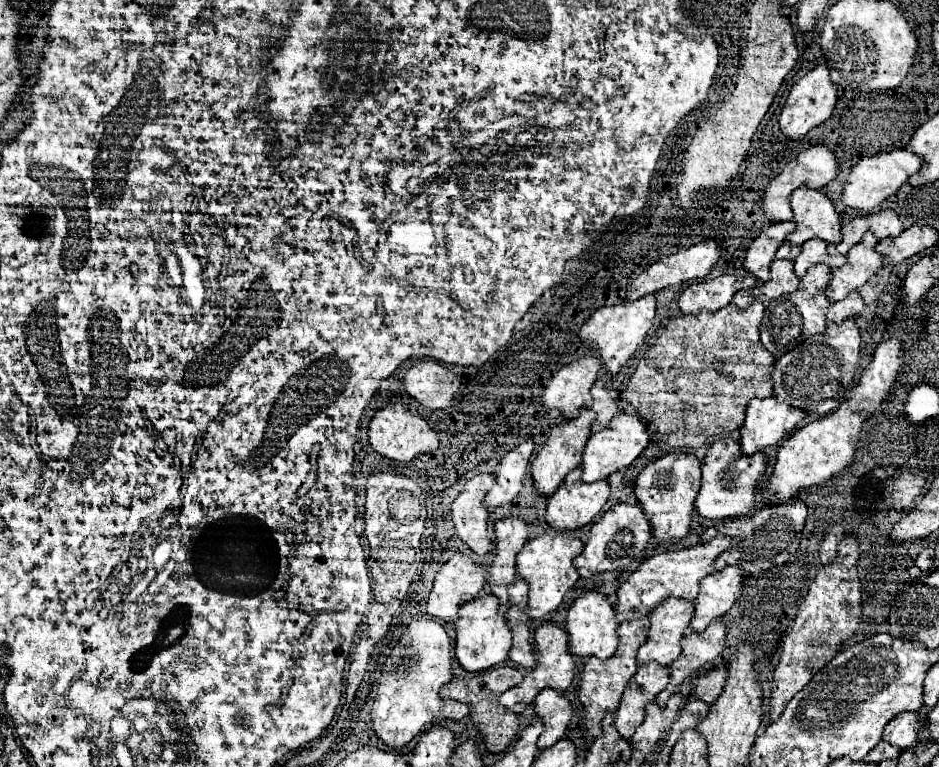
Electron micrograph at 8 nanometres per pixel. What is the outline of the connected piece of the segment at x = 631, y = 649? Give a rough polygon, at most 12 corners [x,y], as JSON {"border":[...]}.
{"border":[[647,621],[619,625],[611,659],[585,659],[579,701],[591,737],[637,673]]}

